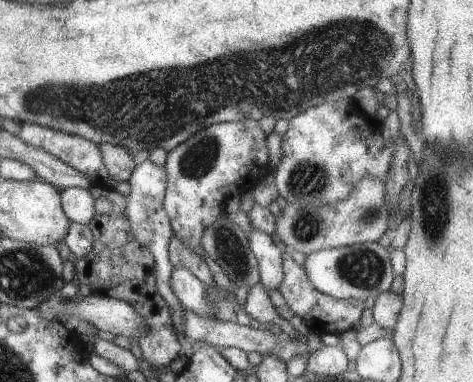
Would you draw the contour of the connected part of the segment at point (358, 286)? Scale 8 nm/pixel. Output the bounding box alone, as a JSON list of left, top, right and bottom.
[302,242,396,303]

